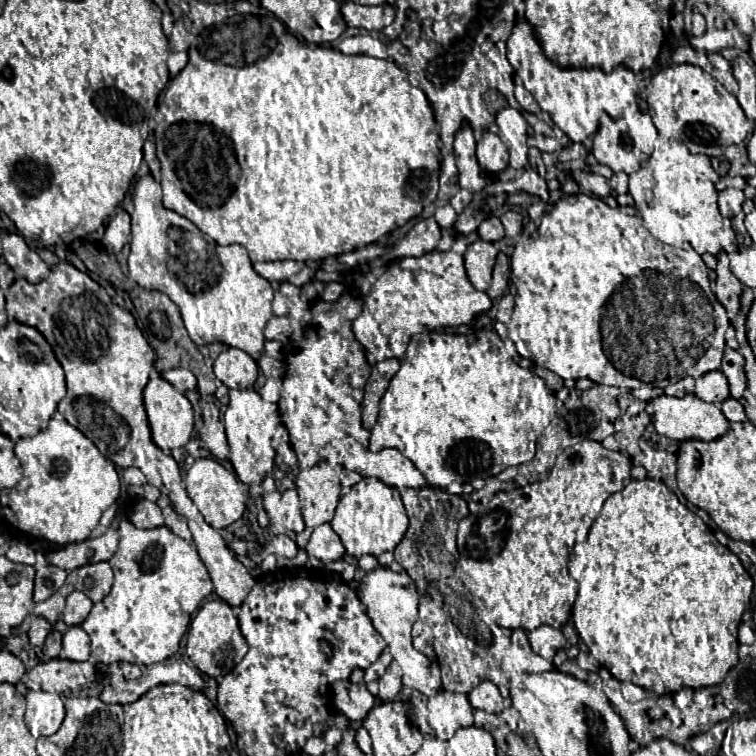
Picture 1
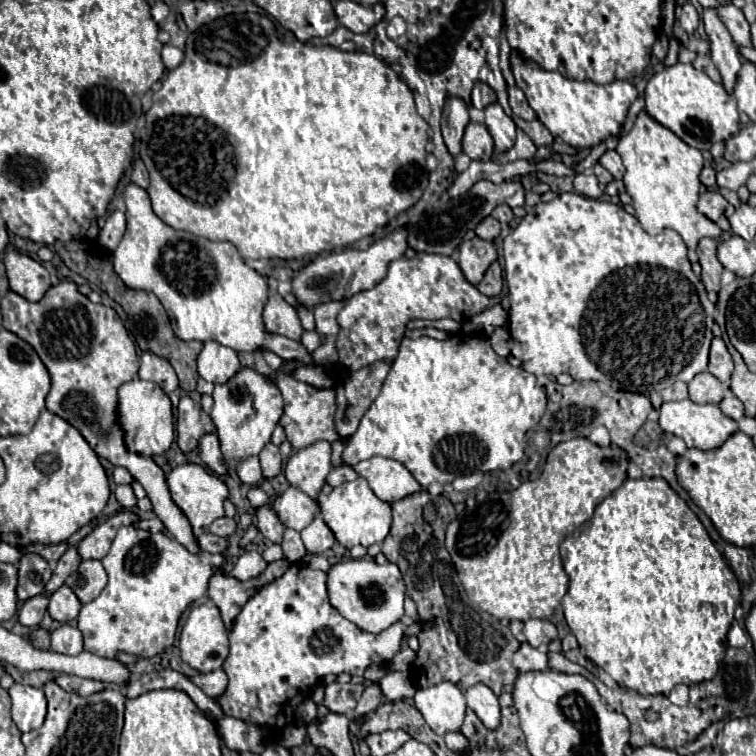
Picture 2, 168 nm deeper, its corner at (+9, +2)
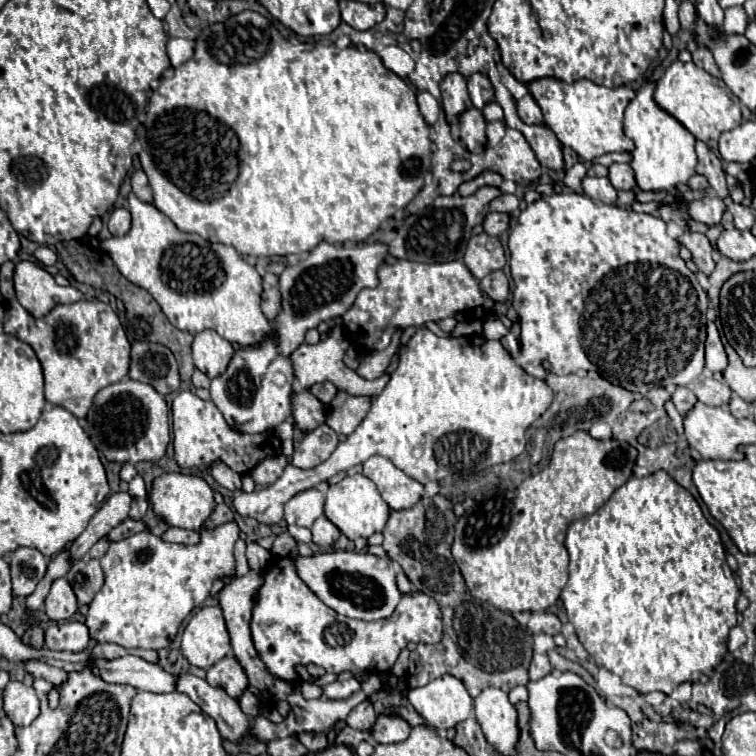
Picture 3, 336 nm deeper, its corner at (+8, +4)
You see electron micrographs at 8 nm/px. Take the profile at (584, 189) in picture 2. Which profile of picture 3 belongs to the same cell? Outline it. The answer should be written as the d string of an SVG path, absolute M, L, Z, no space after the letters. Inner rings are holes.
M584 177L582 189L590 199L602 201L602 203L616 203L618 191L610 185L606 177Z

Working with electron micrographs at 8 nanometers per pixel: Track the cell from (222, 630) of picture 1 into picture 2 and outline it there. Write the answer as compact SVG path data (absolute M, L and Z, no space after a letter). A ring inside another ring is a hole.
M203 603L203 605L197 605L191 609L187 623L181 629L179 651L181 651L181 659L201 673L215 671L223 665L225 657L229 655L229 639L227 639L227 629L221 621L219 609L213 603Z

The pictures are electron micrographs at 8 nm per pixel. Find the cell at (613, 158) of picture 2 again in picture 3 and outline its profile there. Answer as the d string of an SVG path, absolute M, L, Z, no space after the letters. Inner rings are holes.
M614 163L608 167L608 179L610 183L618 189L618 191L632 191L636 187L636 179L634 179L634 171L630 165L626 163Z

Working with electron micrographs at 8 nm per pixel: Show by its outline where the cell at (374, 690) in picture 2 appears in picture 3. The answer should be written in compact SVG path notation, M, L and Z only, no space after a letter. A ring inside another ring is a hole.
M362 701L346 717L346 723L358 731L372 731L374 721L376 721L376 713L374 713L374 707L370 701Z

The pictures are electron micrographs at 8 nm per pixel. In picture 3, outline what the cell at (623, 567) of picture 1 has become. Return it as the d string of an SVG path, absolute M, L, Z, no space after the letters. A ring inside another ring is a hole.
M656 471L648 477L630 477L608 501L602 505L596 513L586 515L578 521L574 521L568 527L566 535L566 549L570 553L570 579L566 587L562 589L562 603L568 616L568 621L574 625L576 635L588 655L596 661L596 665L606 667L608 671L616 673L624 685L634 687L638 693L652 693L652 691L662 691L670 695L680 683L684 681L698 681L700 675L710 675L712 669L720 663L720 659L726 653L726 643L728 643L728 631L738 625L736 619L736 601L740 595L740 589L734 581L734 575L726 563L726 551L720 541L720 533L716 527L712 527L706 517L702 515L702 509L698 501L692 497L690 491L686 491L682 485L678 485L666 471Z

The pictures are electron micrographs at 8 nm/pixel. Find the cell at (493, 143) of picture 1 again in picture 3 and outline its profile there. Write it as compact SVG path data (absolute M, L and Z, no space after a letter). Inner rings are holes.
M468 103L460 115L460 139L470 153L480 153L488 145L486 141L486 119L480 109Z

